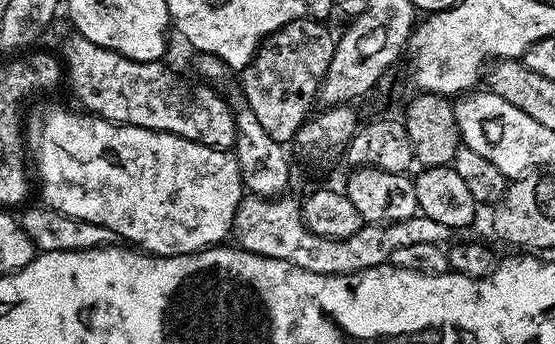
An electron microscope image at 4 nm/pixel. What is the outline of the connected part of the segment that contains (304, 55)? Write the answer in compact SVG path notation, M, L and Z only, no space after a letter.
M300 18L289 22L281 30L277 30L267 37L255 52L254 58L241 69L243 76L243 97L242 99L253 110L257 122L269 133L273 142L284 146L290 145L295 135L306 124L316 107L319 95L319 83L325 78L325 70L329 70L329 62L333 62L333 50L335 49L336 37L331 36L326 23L310 18Z

